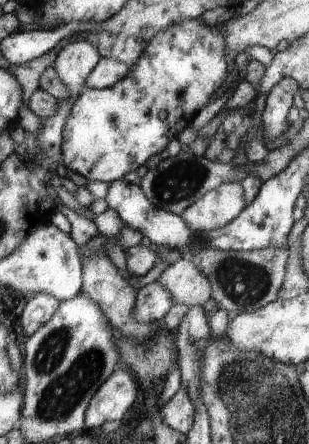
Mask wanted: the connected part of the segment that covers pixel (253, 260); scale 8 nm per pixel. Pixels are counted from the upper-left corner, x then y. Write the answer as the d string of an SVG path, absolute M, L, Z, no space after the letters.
M291 241L288 242L288 245L283 247L266 247L263 249L254 249L251 251L225 251L222 249L202 249L201 251L196 251L189 256L189 259L198 267L198 270L201 271L207 279L212 290L212 299L214 299L220 308L227 310L227 312L252 312L260 310L263 306L266 306L269 302L275 301L277 299L278 291L281 289L285 274L286 274L286 265L288 264L289 257L289 248Z

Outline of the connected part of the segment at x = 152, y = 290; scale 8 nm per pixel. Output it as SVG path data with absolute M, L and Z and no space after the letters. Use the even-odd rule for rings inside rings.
M154 282L137 290L133 317L142 323L156 323L164 319L172 305L174 302L170 291Z

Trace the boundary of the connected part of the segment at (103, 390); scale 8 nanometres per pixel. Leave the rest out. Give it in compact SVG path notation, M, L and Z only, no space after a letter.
M116 370L94 394L86 409L86 428L97 428L104 422L122 420L138 398L138 382L132 372Z

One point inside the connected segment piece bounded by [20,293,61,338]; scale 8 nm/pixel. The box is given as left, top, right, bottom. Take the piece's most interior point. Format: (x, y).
(38, 311)

